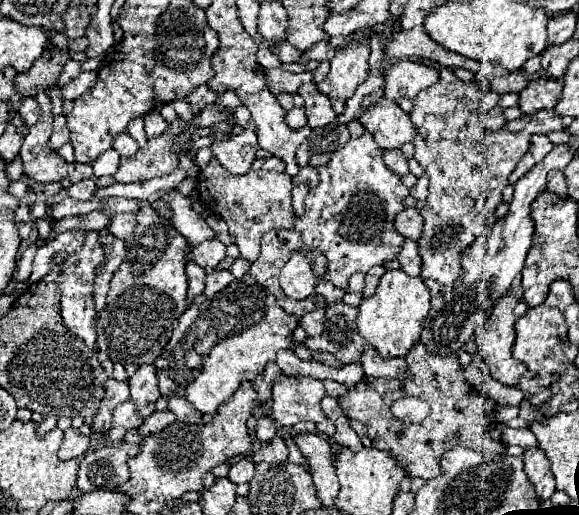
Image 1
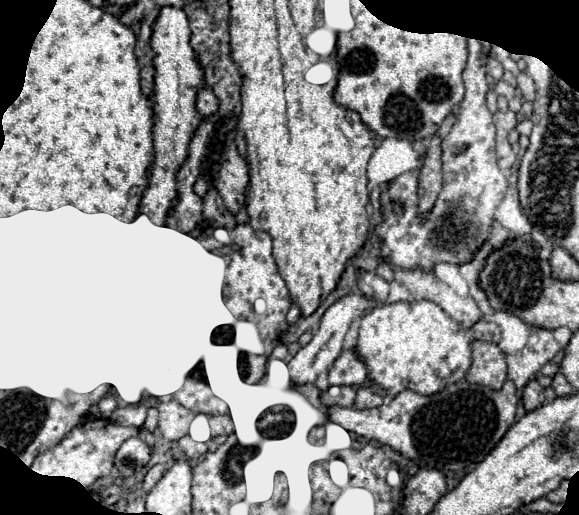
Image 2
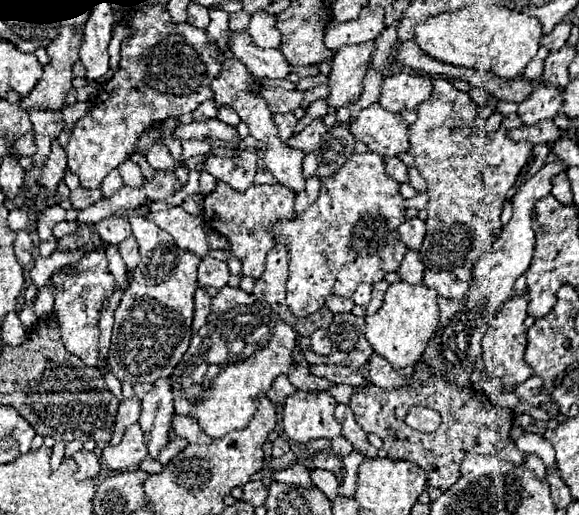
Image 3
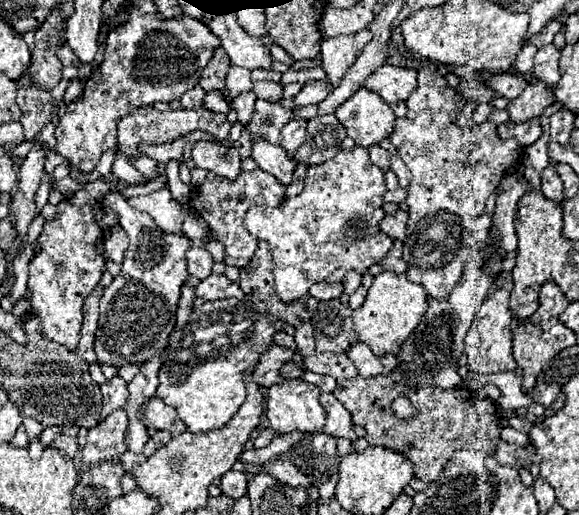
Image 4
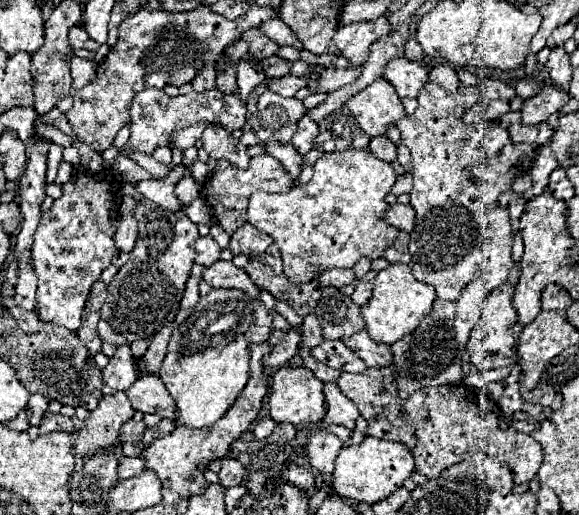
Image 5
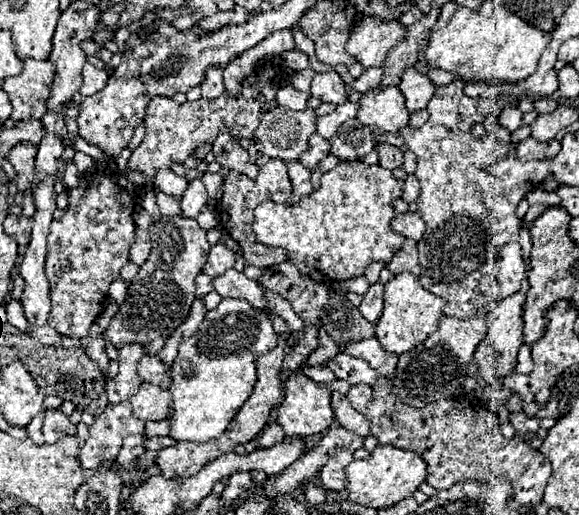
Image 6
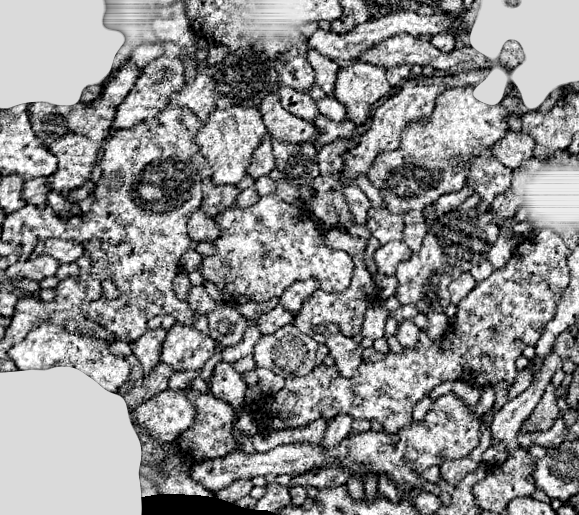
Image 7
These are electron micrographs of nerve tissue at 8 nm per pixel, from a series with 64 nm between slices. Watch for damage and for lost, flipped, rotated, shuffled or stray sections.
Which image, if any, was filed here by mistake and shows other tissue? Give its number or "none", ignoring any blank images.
2

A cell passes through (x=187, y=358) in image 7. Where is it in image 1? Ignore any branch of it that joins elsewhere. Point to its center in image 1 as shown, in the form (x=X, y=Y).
(x=392, y=129)

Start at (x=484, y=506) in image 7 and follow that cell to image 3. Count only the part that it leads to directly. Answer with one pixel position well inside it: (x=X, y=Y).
(x=8, y=121)

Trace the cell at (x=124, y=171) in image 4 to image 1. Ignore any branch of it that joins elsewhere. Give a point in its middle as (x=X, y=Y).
(x=126, y=146)

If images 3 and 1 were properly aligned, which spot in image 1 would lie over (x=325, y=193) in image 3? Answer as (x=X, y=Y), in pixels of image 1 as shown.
(x=322, y=177)

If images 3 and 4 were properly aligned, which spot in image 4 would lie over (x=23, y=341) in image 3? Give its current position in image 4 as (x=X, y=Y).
(x=9, y=329)

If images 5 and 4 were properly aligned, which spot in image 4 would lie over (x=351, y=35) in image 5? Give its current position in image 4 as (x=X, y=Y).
(x=336, y=42)

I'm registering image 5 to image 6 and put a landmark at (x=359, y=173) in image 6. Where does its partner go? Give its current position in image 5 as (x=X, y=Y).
(x=348, y=161)

